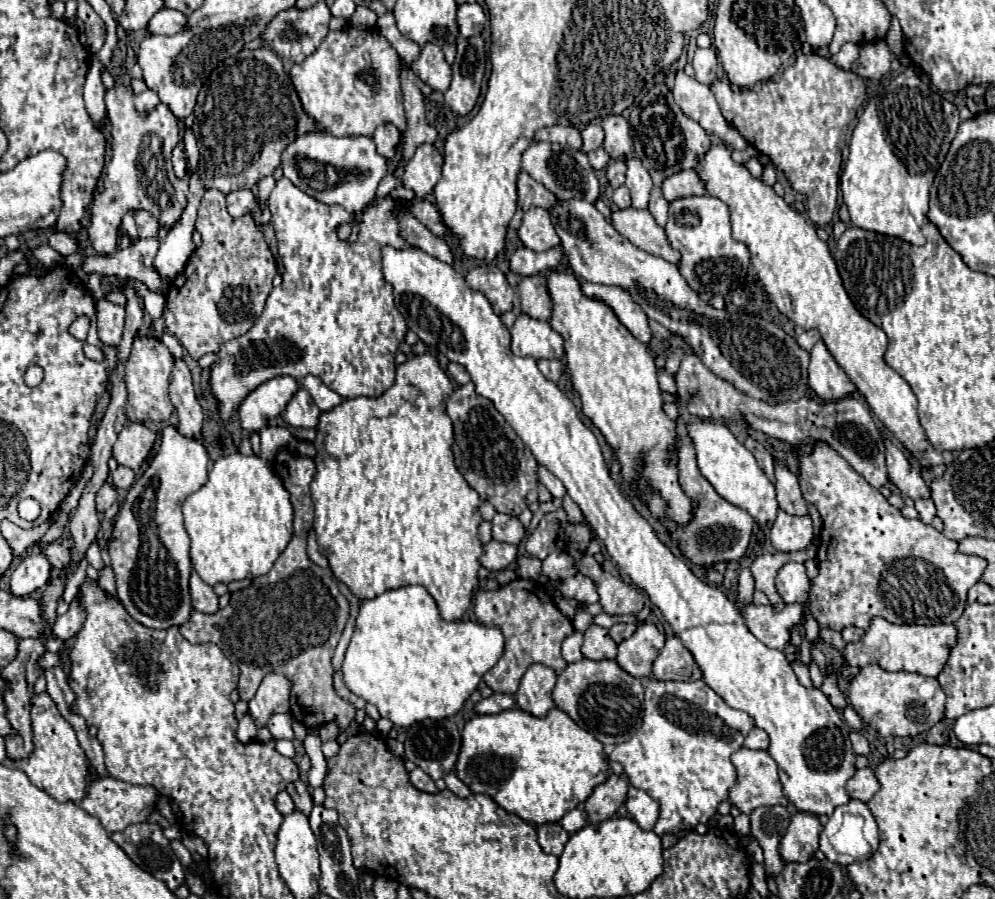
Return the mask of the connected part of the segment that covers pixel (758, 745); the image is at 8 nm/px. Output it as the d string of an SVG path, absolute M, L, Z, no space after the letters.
M752 728L750 734L744 740L744 746L746 748L752 748L752 750L766 750L768 744L770 744L768 734L762 728Z

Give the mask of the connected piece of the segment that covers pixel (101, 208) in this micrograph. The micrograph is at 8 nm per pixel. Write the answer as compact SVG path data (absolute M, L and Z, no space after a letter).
M122 84L106 90L106 110L110 118L112 158L106 166L104 190L96 194L84 226L98 254L116 252L118 228L128 212L146 210L162 228L176 226L186 208L188 194L188 180L176 178L172 172L172 150L180 142L180 120L176 120L172 110L166 104L160 104L148 114L136 112L134 94Z

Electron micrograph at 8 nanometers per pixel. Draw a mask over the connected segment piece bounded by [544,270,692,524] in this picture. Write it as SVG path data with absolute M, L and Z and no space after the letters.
M568 270L568 272L544 272L548 294L552 300L552 318L550 326L564 336L564 348L566 348L566 368L572 378L574 390L582 398L582 412L586 418L594 422L594 426L604 434L606 442L616 450L618 460L622 464L622 478L626 484L634 482L638 478L636 462L644 458L644 470L642 476L648 480L650 488L660 492L660 496L668 504L668 518L680 524L688 524L692 518L692 500L682 492L678 484L678 472L674 454L670 448L676 444L676 424L670 420L662 410L662 390L656 380L656 366L654 358L648 354L646 346L640 344L628 328L616 318L612 308L604 304L602 300L594 300L590 296L584 296L580 280Z

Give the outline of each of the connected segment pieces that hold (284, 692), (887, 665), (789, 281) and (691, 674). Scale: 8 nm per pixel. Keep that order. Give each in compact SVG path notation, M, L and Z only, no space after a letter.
M268 674L264 676L256 696L248 702L248 714L252 716L256 728L268 724L272 714L290 712L288 698L290 698L290 680L282 674Z
M872 618L868 630L858 642L848 642L842 650L844 668L842 676L852 680L860 668L868 664L878 664L886 672L916 672L922 676L938 676L948 660L950 648L956 644L956 626L954 624L936 624L936 626L918 626L918 624L892 624L884 618Z
M714 144L712 150L700 158L698 174L706 184L708 194L730 206L732 236L744 242L752 252L752 266L756 268L758 280L764 284L770 300L794 324L804 330L820 330L820 336L834 360L856 384L860 394L864 394L878 420L912 454L916 464L922 468L934 468L940 466L944 458L944 464L950 465L954 461L953 453L944 451L938 454L926 440L924 428L918 422L918 400L912 388L884 362L888 346L884 330L864 318L848 298L828 244L816 236L816 226L794 212L770 186L752 178L748 168L730 158L730 152L732 150L726 144Z
M668 636L664 648L654 660L652 676L658 680L700 680L702 672L694 662L690 650L676 638Z

